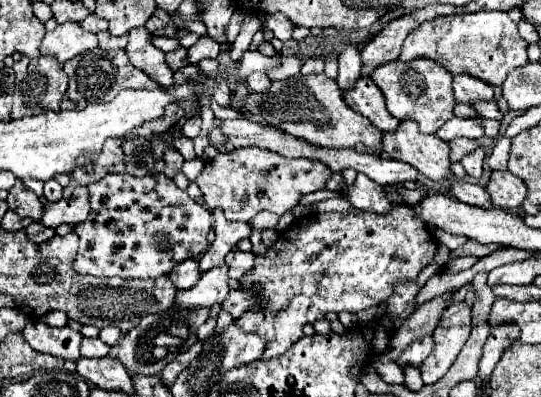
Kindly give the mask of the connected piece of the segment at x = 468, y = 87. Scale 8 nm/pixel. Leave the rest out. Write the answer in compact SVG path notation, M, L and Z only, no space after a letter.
M458 74L454 76L454 98L456 102L462 104L470 104L470 102L484 102L484 100L492 100L492 86L486 84L484 80L470 76L470 74Z

